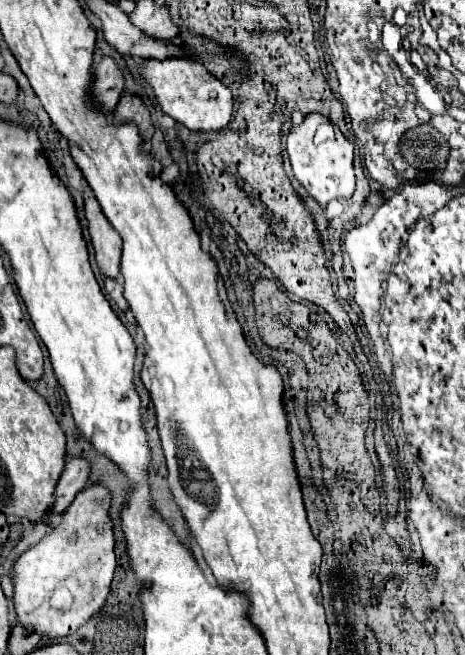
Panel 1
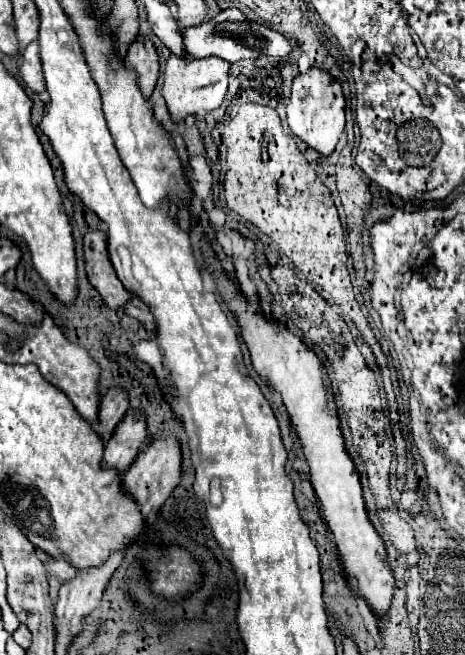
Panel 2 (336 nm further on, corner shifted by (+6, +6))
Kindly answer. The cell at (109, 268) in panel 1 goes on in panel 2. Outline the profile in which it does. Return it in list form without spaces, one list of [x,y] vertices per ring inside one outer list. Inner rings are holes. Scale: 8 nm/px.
[[[88,232],[84,236],[84,256],[86,256],[86,272],[90,284],[100,292],[104,302],[114,310],[120,310],[132,294],[124,290],[122,282],[118,280],[114,266],[106,252],[106,234],[104,232]]]

